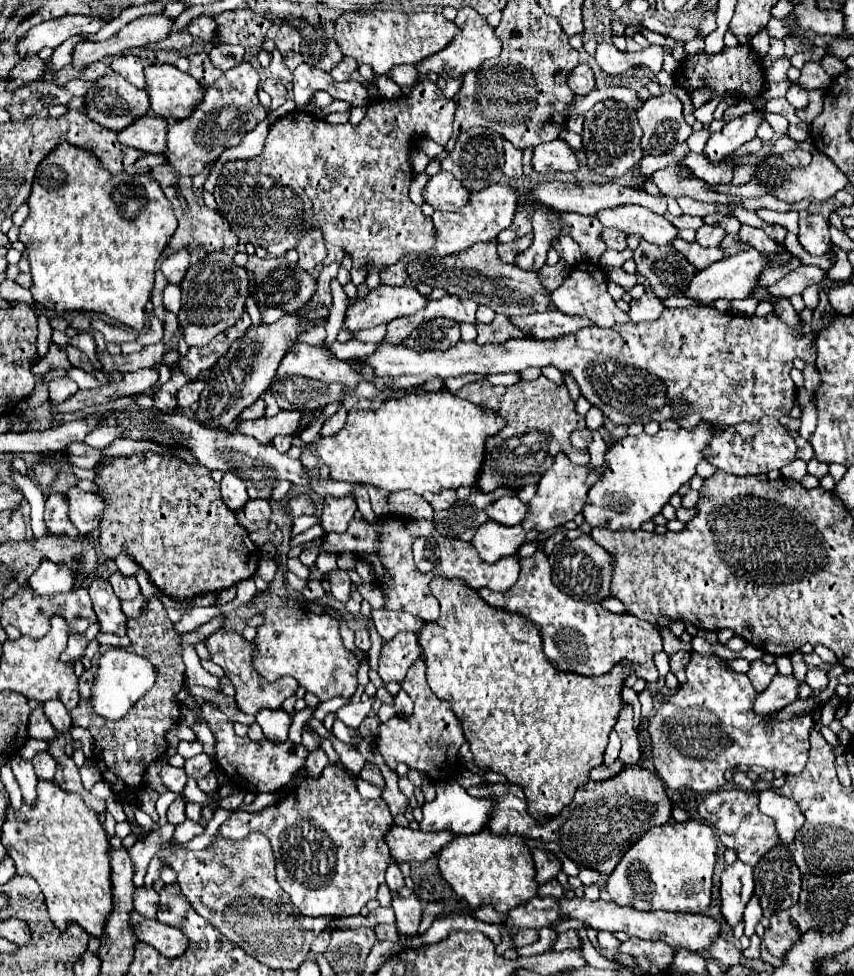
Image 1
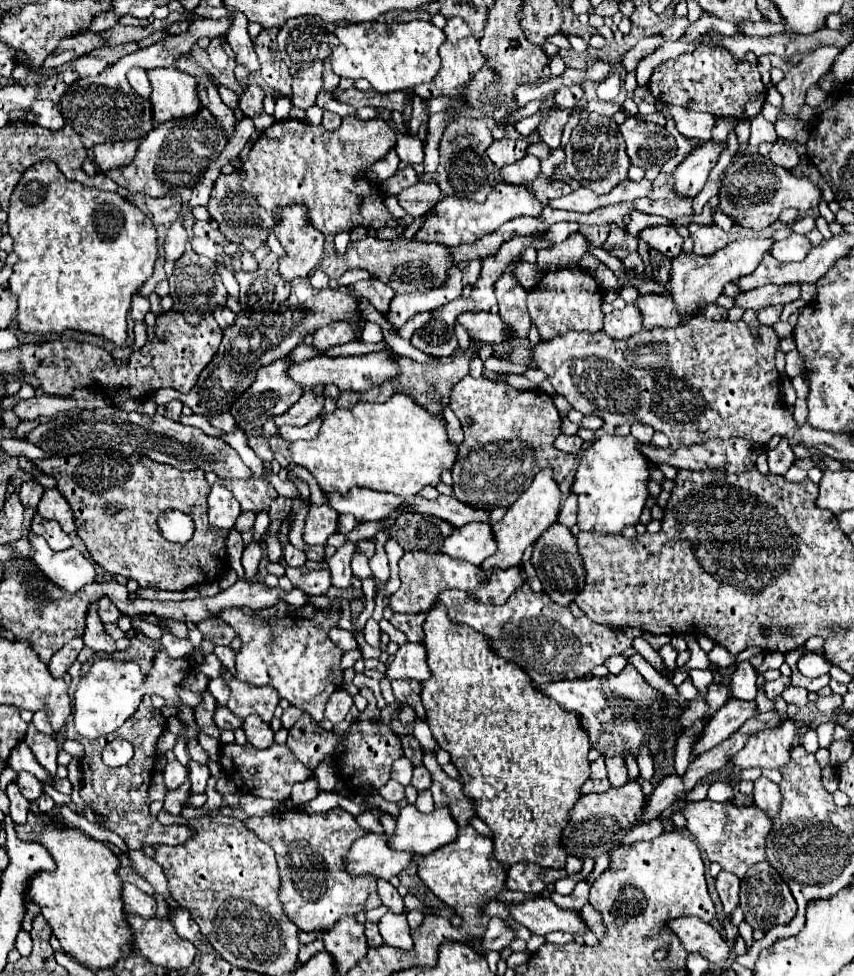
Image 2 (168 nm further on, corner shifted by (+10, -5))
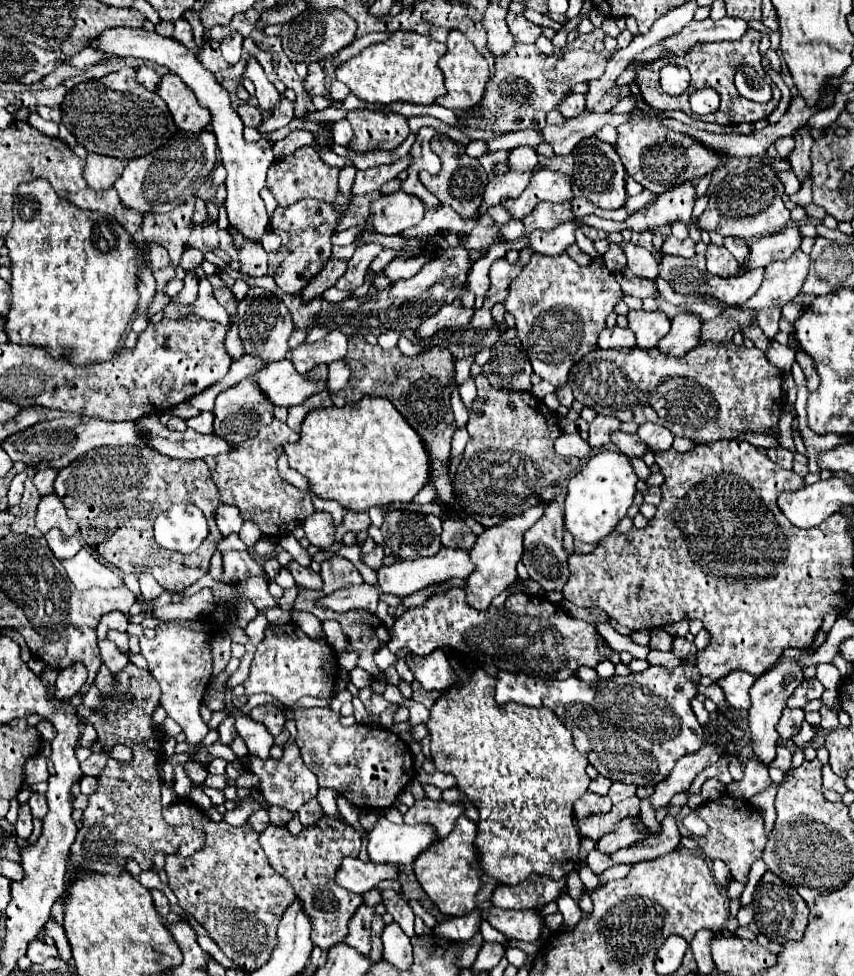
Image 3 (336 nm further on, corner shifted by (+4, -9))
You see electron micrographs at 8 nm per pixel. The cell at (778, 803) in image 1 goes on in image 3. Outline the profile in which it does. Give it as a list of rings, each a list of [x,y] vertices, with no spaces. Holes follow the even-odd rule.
[[[750,760],[744,766],[744,778],[740,782],[730,782],[726,786],[726,790],[734,798],[746,800],[746,794],[760,794],[760,792],[768,790],[770,784],[772,784],[772,780],[768,776],[766,766],[762,762],[758,762],[758,760]]]

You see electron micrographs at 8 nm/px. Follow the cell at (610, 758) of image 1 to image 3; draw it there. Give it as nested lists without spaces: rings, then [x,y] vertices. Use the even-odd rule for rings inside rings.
[[[596,776],[592,782],[590,782],[590,790],[596,792],[596,794],[606,794],[610,790],[610,778],[606,776]]]

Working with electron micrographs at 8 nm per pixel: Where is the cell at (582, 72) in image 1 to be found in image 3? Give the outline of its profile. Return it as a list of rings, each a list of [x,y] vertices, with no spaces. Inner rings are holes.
[[[570,94],[558,108],[564,118],[574,118],[584,110],[584,94]]]

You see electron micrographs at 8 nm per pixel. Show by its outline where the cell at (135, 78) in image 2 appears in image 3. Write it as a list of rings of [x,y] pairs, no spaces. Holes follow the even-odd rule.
[[[142,66],[142,68],[138,68],[138,72],[136,72],[136,80],[144,86],[144,88],[148,88],[148,90],[156,90],[156,86],[158,86],[158,82],[160,82],[160,76],[156,74],[156,70],[152,70],[152,68],[148,68],[148,66]]]

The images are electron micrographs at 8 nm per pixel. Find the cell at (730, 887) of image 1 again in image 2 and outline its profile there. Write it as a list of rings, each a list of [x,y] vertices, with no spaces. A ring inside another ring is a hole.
[[[720,872],[716,878],[716,890],[720,894],[724,912],[730,914],[736,906],[738,906],[738,888],[740,888],[740,880],[738,876],[730,874],[730,872]]]

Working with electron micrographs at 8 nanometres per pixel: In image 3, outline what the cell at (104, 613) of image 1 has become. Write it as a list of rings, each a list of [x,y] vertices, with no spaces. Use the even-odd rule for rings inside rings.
[[[108,638],[100,640],[98,642],[98,648],[100,648],[100,656],[102,656],[102,662],[106,664],[106,668],[112,672],[112,674],[118,674],[130,660],[124,652],[118,650],[118,646],[114,646],[114,642],[110,642]]]

